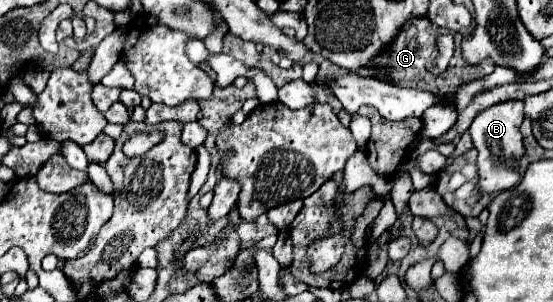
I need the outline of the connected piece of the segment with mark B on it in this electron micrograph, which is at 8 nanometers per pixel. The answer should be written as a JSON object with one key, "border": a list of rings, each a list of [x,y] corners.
{"border":[[[506,100],[500,104],[494,104],[474,118],[472,126],[468,128],[474,146],[478,150],[478,188],[482,194],[494,194],[504,192],[512,188],[520,180],[518,162],[524,156],[524,144],[520,134],[520,124],[524,120],[524,104],[522,100]]]}

